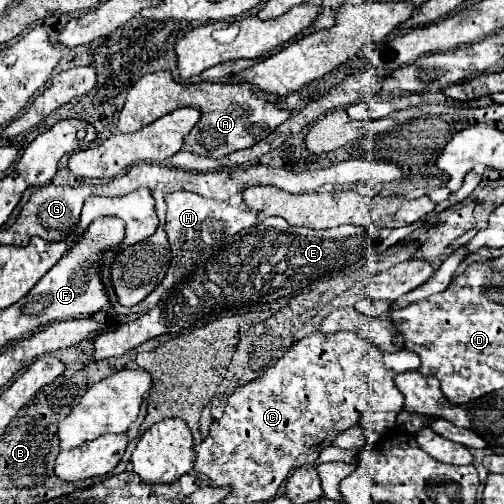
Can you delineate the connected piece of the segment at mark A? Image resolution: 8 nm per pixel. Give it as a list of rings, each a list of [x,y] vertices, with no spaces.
[[[158,70],[144,74],[128,92],[126,104],[120,112],[118,130],[120,132],[136,132],[142,126],[162,118],[166,112],[172,112],[180,106],[198,106],[202,110],[202,120],[192,128],[186,136],[186,150],[198,156],[222,158],[230,152],[244,150],[264,140],[270,132],[274,132],[286,118],[290,118],[288,110],[278,108],[264,96],[252,90],[248,82],[242,84],[220,84],[220,82],[178,82],[172,78],[170,70]]]

